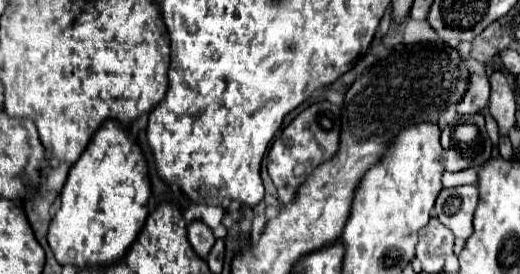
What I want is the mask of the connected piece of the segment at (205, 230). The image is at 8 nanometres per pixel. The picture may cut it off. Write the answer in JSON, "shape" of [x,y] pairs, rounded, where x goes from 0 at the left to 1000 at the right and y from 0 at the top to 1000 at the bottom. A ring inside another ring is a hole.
{"shape":[[[373,803],[373,810],[362,818],[362,876],[373,898],[373,912],[385,927],[385,942],[396,942],[396,927],[412,898],[415,869],[412,869],[408,839],[392,810]]]}

